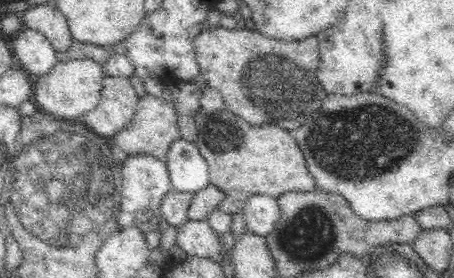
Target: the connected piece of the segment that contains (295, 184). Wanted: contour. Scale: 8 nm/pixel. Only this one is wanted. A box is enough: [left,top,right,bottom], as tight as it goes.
[193,109,316,214]

